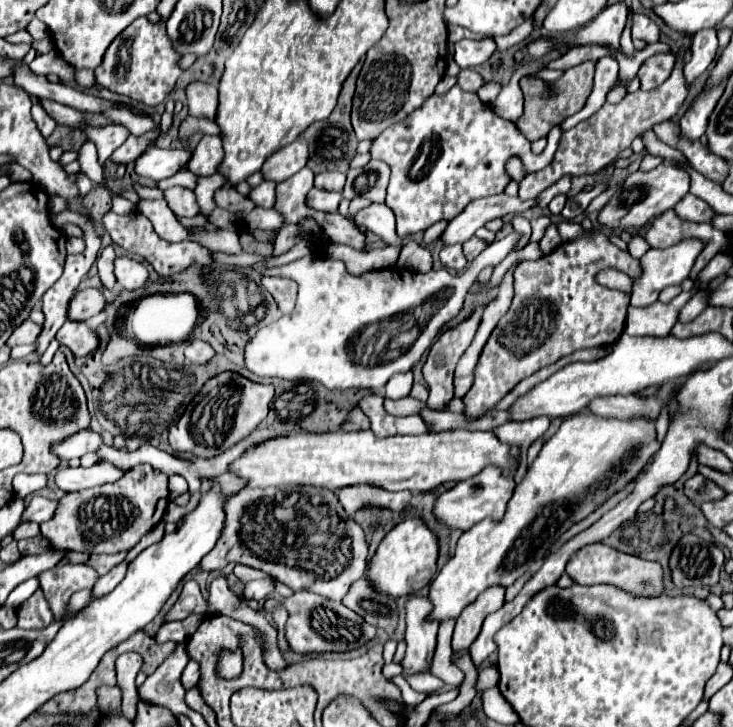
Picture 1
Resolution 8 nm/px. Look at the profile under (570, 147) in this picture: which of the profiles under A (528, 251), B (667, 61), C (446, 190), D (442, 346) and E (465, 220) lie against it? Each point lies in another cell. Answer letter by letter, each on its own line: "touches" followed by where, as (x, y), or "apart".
A: apart
B: touches (663, 82)
C: touches (551, 160)
D: apart
E: touches (525, 200)

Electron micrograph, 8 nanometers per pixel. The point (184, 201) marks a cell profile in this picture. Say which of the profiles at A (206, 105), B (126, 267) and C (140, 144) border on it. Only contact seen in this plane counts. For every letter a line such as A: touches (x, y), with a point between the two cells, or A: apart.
A: apart
B: apart
C: apart

